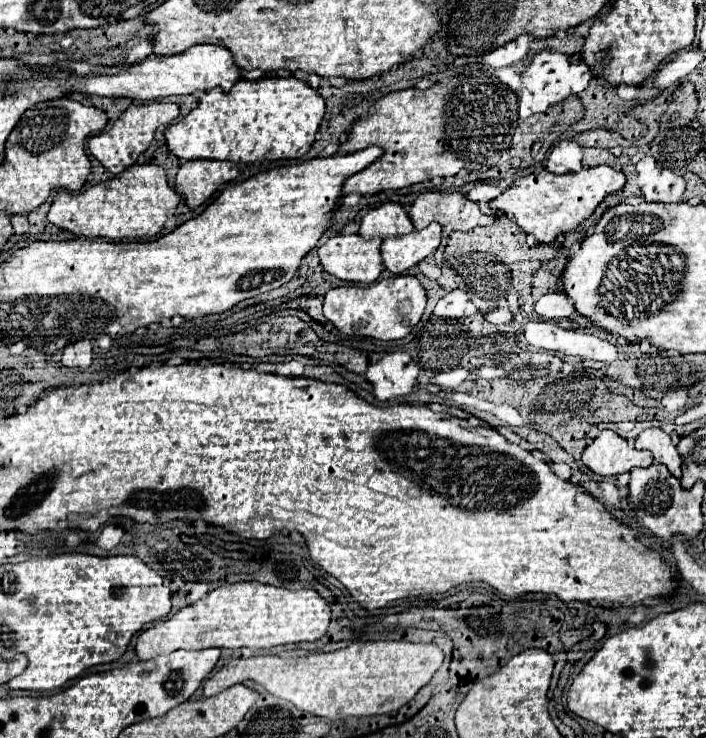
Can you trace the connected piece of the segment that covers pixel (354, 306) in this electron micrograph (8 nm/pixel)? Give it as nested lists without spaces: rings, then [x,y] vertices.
[[[412,275],[380,279],[368,287],[336,287],[324,295],[324,317],[344,335],[374,337],[382,341],[406,337],[420,321],[426,307],[426,291]]]

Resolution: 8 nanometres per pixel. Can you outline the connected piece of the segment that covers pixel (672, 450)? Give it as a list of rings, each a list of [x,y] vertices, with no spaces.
[[[650,427],[646,431],[642,431],[638,437],[636,437],[636,443],[634,443],[636,449],[648,449],[652,451],[654,455],[654,461],[656,463],[664,463],[670,473],[674,477],[680,477],[680,467],[682,467],[682,457],[678,455],[672,439],[668,433],[664,433],[662,429],[658,427]]]

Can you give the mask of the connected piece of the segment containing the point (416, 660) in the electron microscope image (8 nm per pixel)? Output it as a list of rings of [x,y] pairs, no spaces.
[[[352,641],[344,649],[312,653],[308,657],[240,657],[208,677],[204,683],[204,697],[218,695],[230,685],[252,679],[268,693],[286,699],[312,715],[328,719],[382,715],[406,705],[440,669],[442,659],[444,653],[434,643],[410,641]]]

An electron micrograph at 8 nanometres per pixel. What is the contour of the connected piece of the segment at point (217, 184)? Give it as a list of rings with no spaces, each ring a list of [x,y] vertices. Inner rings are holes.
[[[194,159],[180,165],[174,179],[174,189],[182,193],[190,209],[198,209],[208,197],[212,197],[212,193],[236,177],[238,167],[232,161]]]

